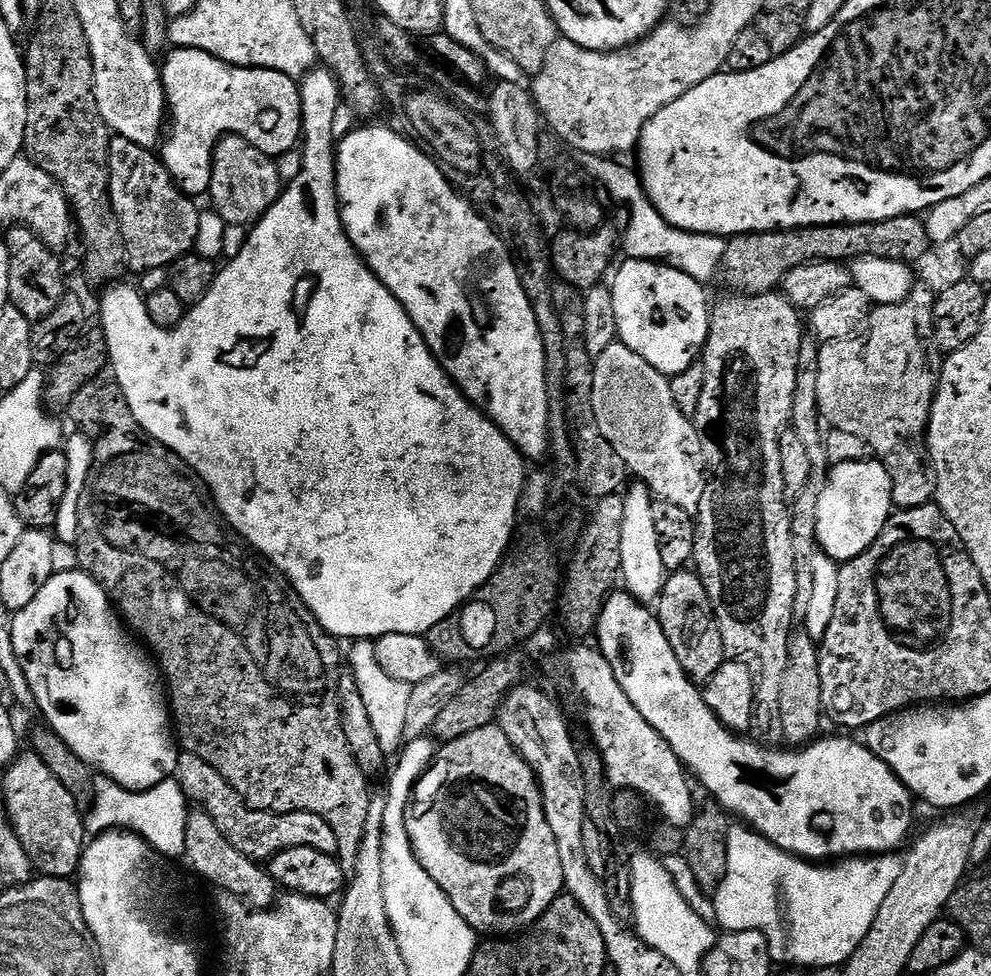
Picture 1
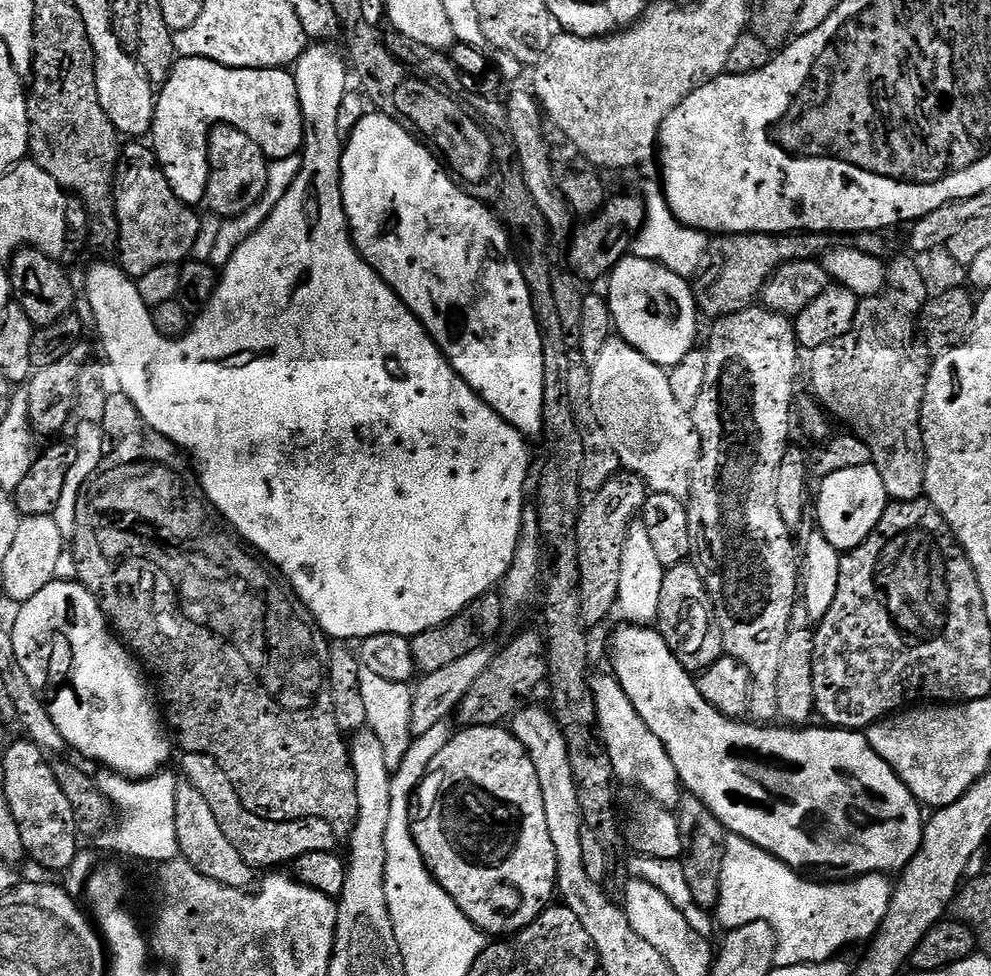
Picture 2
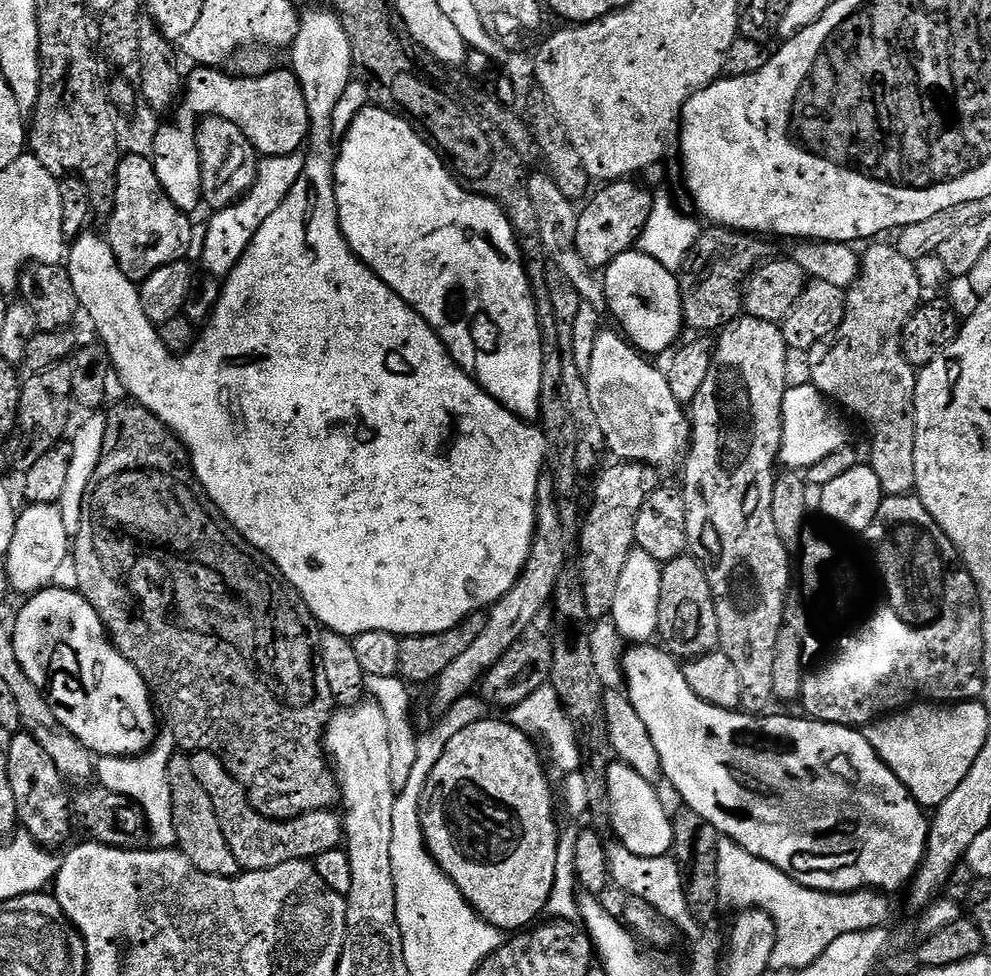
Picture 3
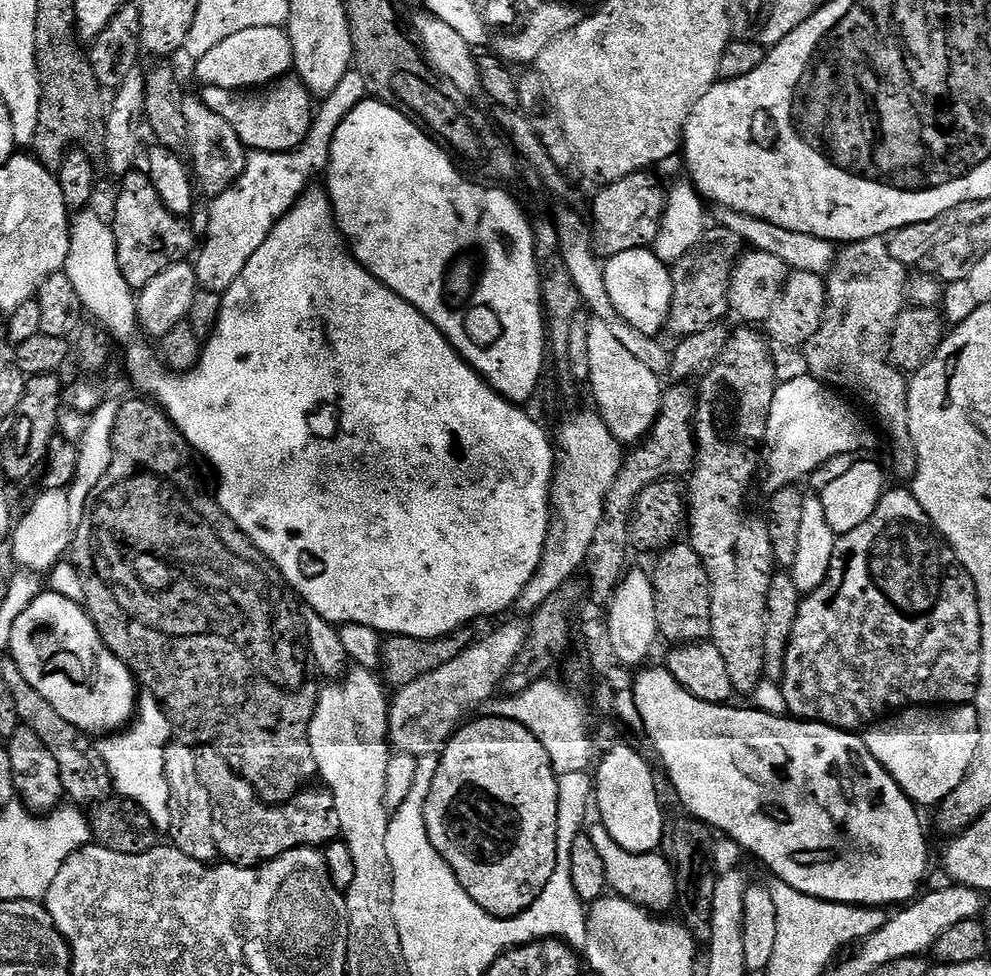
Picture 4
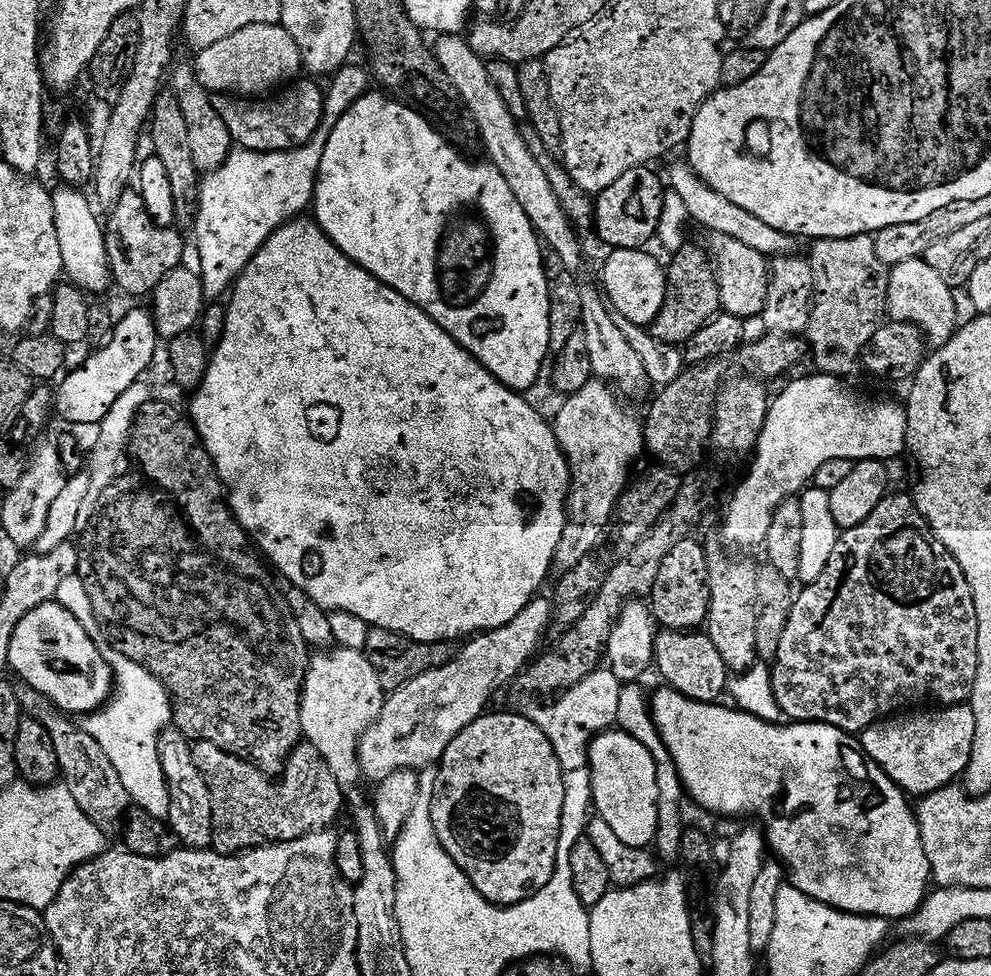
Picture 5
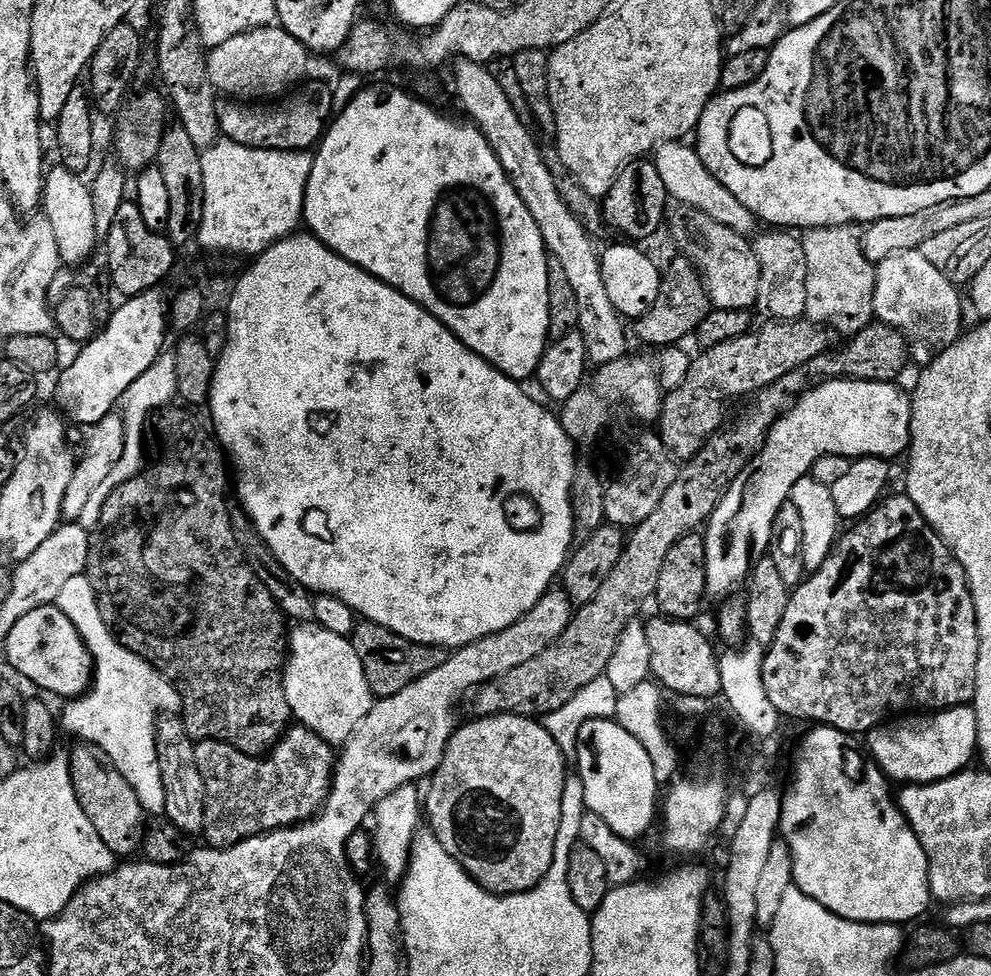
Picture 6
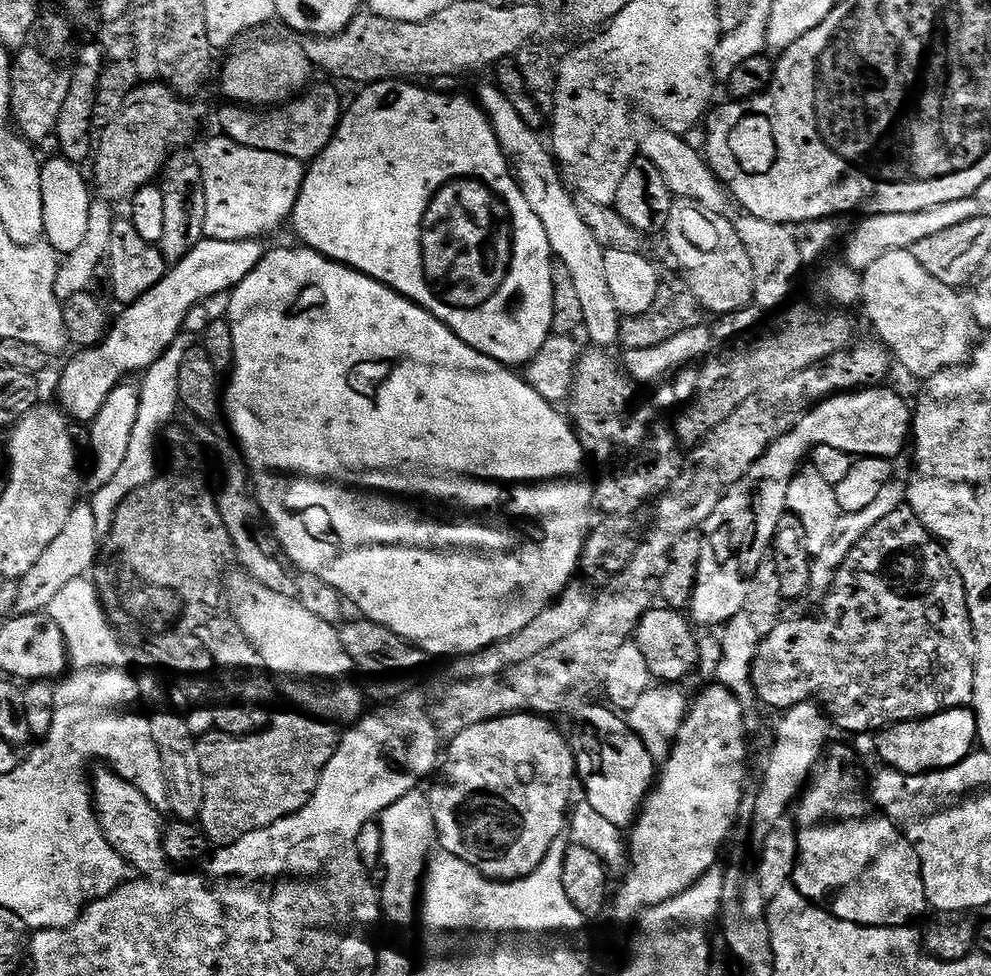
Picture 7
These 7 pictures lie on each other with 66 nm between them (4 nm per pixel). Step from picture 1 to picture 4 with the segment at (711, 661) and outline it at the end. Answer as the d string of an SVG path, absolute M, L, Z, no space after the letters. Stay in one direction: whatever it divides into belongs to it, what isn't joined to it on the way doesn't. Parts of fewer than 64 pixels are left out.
M688 542L669 545L658 559L652 577L660 636L674 646L707 641L712 633L712 587L705 564Z

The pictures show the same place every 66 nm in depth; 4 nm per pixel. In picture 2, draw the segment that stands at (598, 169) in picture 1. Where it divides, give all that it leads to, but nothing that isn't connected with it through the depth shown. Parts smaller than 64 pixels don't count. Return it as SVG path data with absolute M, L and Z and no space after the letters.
M659 183L650 185L645 192L642 192L642 199L645 222L634 241L635 255L641 256L643 260L652 260L656 264L661 264L663 268L668 268L679 276L695 277L701 271L708 254L709 233L701 232L699 228L690 228L687 224L681 224L670 210L668 200Z

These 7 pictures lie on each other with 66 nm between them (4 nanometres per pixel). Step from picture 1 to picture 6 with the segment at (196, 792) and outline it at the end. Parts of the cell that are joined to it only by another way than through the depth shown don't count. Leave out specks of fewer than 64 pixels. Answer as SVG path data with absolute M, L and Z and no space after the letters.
M303 726L289 727L284 738L263 758L246 754L221 740L199 741L196 761L206 786L206 822L202 836L208 839L205 840L207 847L233 848L244 840L263 836L266 832L277 832L279 828L295 828L312 819L328 800L337 759L333 745Z

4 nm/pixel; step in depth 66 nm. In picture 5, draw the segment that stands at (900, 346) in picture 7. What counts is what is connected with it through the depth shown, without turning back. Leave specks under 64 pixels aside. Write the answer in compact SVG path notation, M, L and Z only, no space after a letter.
M922 258L895 265L888 273L888 302L886 312L892 320L915 324L926 333L926 344L935 350L946 346L956 335L956 300L954 289L942 282L937 272Z

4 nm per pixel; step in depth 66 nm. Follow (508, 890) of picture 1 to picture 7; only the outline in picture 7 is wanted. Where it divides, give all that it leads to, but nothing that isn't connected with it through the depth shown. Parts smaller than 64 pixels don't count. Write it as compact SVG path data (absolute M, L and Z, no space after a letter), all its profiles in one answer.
M517 712L497 720L482 722L478 726L470 726L470 730L462 730L462 734L451 737L449 744L452 745L449 748L447 745L442 767L435 777L435 780L437 779L436 785L433 786L432 793L430 793L432 813L436 823L436 839L443 851L454 854L454 858L462 858L462 862L474 866L474 870L478 870L486 878L491 880L520 880L523 876L534 874L534 870L538 870L538 866L542 866L550 846L554 846L558 837L565 835L566 825L570 819L570 805L573 803L572 783L575 785L578 780L576 755L573 752L573 745L570 743L569 737L567 735L564 737L552 724L555 723L551 719L527 712Z

